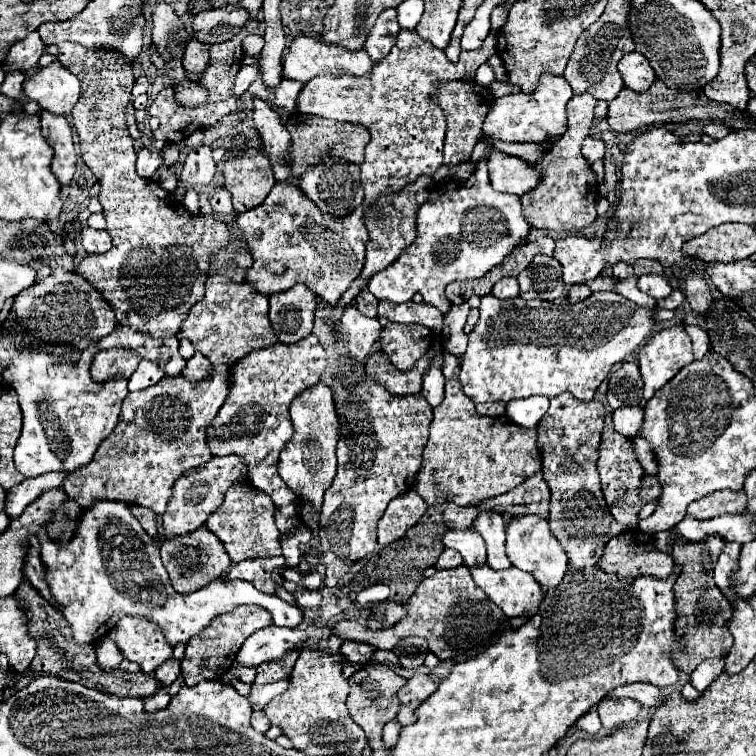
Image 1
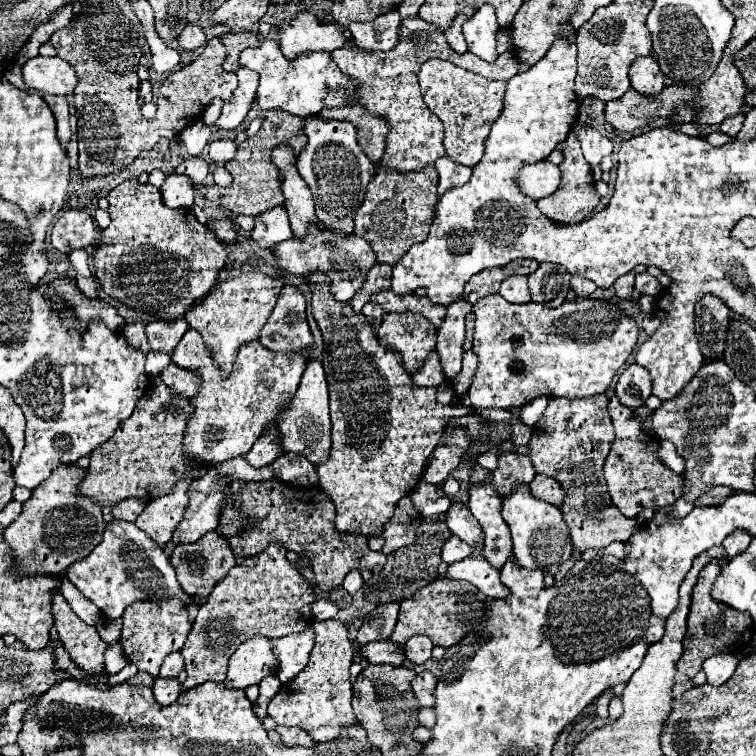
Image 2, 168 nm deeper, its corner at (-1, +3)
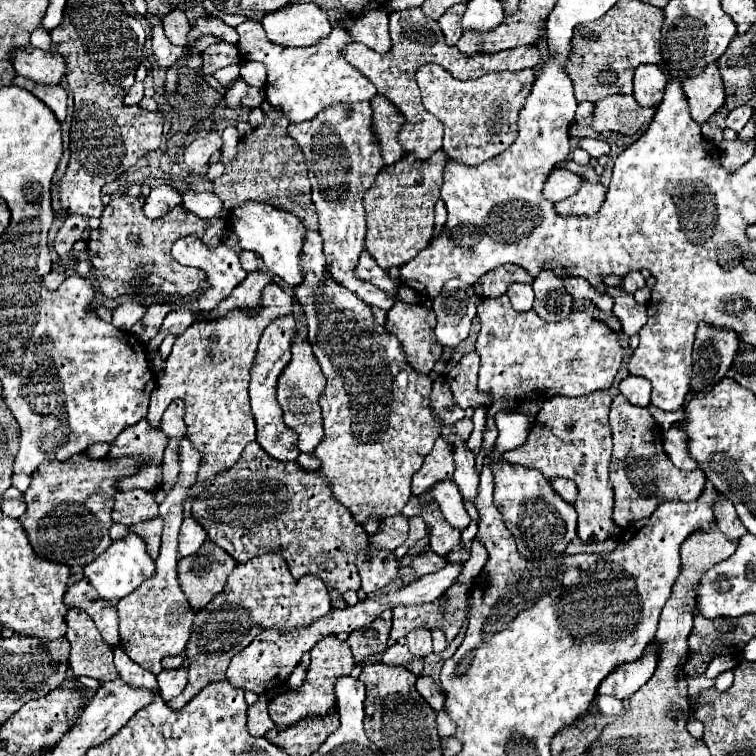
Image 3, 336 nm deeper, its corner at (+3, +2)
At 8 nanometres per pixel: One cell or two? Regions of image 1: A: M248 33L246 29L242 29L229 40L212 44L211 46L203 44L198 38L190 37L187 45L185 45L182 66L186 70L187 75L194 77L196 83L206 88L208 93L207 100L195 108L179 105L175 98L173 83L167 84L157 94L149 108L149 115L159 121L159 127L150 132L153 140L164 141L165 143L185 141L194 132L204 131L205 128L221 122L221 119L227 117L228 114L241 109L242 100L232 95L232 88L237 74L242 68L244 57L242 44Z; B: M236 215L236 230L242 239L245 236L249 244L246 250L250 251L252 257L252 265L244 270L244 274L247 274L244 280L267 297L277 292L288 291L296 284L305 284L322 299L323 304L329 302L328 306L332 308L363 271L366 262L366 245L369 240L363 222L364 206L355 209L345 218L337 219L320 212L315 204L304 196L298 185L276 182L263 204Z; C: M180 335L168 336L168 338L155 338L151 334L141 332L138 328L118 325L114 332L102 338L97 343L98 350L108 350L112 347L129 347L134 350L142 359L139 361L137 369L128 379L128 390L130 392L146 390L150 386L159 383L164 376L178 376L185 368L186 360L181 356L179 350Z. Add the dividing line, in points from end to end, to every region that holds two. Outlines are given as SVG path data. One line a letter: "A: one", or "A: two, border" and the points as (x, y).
A: two, border (208, 46), (207, 65), (193, 76)
B: one
C: two, border (142, 359), (151, 359), (166, 374)

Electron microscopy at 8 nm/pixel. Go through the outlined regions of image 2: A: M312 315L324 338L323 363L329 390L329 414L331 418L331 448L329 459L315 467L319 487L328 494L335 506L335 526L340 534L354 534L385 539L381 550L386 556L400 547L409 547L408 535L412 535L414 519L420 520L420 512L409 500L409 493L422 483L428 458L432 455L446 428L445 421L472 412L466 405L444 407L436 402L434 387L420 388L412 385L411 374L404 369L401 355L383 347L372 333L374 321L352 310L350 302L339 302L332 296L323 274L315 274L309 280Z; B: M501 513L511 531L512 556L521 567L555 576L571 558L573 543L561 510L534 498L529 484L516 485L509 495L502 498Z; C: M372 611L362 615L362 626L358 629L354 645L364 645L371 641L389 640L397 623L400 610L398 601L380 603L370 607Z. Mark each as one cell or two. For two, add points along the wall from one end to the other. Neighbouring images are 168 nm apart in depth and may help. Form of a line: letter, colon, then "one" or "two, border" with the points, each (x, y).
A: two, border (408, 496), (404, 495), (395, 504), (392, 514), (383, 525), (383, 535)
B: one
C: one

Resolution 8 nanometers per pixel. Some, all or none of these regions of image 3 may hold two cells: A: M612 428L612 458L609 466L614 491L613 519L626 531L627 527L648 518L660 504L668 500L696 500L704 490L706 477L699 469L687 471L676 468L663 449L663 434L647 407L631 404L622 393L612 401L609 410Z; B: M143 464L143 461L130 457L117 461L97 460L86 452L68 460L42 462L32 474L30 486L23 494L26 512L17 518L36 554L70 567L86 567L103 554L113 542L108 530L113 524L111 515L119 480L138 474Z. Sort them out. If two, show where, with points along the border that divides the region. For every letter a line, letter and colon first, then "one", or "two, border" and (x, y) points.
A: one
B: one

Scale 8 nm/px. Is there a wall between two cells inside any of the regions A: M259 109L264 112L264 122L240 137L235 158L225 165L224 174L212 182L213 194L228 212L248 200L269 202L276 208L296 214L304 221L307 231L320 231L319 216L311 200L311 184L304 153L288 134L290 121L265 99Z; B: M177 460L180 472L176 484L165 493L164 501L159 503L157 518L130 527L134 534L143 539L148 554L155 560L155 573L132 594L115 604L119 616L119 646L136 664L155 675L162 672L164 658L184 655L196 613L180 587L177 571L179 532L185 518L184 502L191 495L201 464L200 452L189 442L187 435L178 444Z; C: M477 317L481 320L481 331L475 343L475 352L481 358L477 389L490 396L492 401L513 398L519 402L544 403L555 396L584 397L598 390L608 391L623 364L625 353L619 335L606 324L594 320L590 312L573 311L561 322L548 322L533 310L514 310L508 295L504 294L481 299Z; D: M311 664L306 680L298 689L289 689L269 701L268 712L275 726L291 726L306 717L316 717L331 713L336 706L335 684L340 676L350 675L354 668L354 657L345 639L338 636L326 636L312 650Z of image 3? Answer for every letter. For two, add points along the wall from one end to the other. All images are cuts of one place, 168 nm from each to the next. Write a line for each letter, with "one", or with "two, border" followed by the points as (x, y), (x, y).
A: one
B: two, border (159, 514), (162, 521), (162, 529), (159, 550), (155, 561)
C: one
D: one

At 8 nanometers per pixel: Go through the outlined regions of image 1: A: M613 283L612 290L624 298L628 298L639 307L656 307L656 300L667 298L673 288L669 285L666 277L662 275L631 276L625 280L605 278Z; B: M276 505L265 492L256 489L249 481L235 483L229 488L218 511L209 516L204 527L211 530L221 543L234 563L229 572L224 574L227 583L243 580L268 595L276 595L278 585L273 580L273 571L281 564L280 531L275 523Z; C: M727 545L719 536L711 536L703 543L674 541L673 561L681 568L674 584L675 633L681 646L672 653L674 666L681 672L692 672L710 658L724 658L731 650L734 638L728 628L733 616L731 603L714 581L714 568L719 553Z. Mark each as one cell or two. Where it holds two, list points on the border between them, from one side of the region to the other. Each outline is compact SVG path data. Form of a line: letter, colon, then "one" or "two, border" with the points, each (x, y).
A: two, border (638, 277), (636, 279), (636, 287), (655, 300)
B: two, border (269, 556), (255, 556), (234, 563)
C: one

